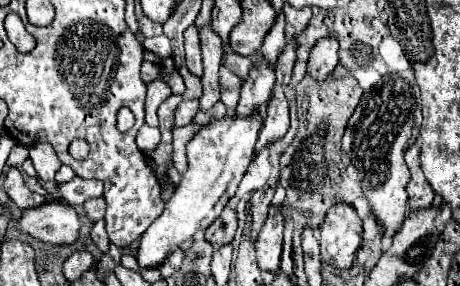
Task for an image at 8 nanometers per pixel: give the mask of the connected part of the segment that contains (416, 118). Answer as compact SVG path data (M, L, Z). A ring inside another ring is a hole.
M393 73L363 93L343 135L343 151L361 175L363 195L371 205L373 217L383 225L383 239L391 239L405 219L405 185L411 175L403 157L415 141L413 129L421 125L421 119L421 97L415 79Z

